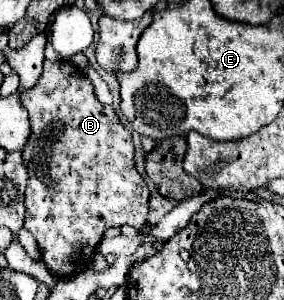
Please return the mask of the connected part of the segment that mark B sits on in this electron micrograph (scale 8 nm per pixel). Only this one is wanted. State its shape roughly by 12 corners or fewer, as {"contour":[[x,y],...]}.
{"contour":[[74,64],[20,92],[24,228],[58,278],[148,186],[112,106]]}

